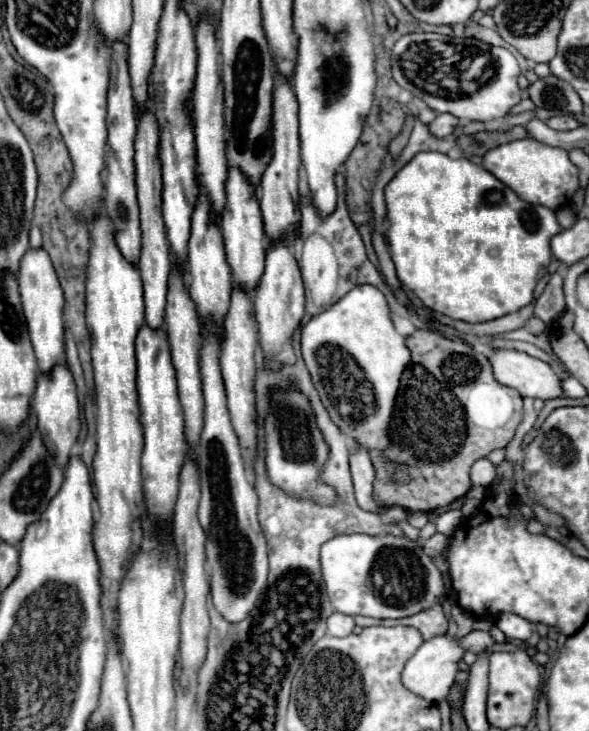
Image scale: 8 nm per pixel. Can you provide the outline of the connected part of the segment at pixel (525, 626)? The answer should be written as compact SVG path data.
M499 613L495 625L507 635L507 639L527 641L531 637L531 623L515 613Z

